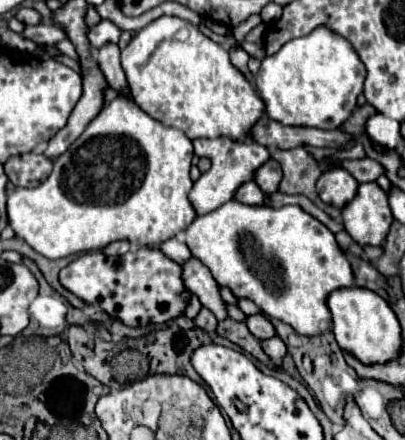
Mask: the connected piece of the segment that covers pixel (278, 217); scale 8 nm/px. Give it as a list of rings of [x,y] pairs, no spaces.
[[[230,200],[220,208],[198,216],[186,230],[184,236],[190,252],[198,258],[220,286],[230,288],[234,296],[252,300],[266,316],[290,324],[300,336],[324,334],[322,322],[332,324],[328,296],[340,288],[354,286],[354,272],[344,250],[336,242],[336,236],[314,216],[304,212],[300,206],[248,206],[238,200]]]

